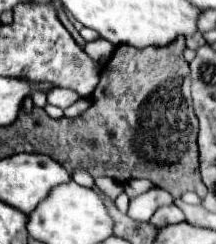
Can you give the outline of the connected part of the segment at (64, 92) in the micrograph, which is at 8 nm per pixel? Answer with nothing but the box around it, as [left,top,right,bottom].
[47,88,79,108]

